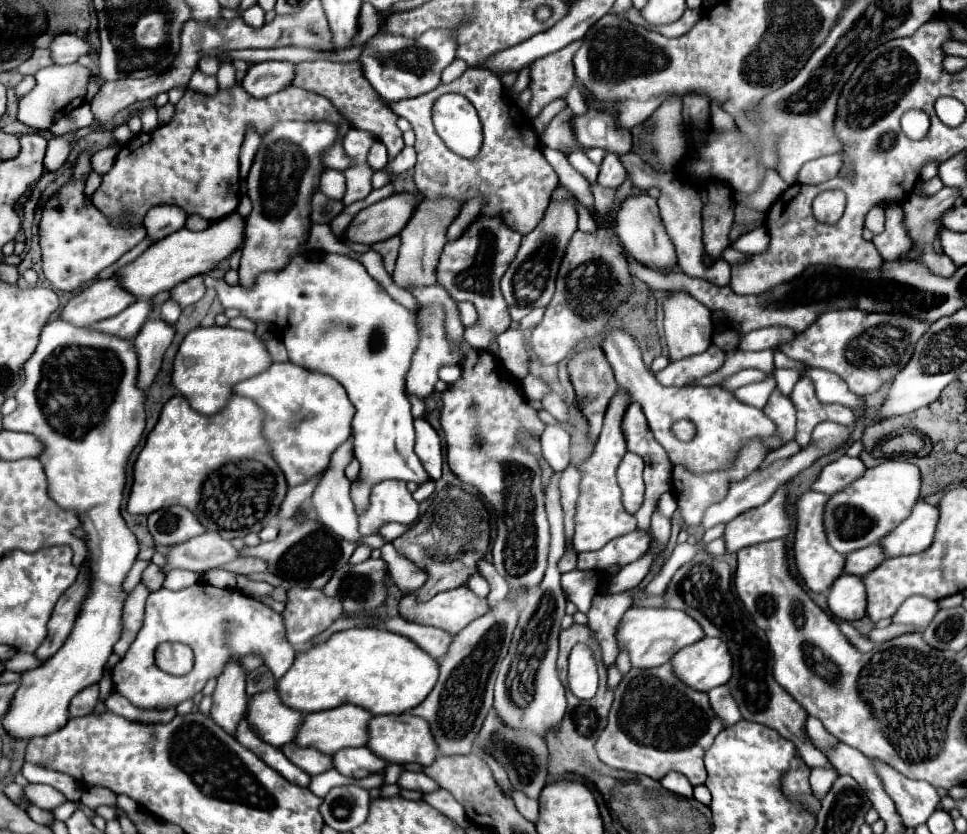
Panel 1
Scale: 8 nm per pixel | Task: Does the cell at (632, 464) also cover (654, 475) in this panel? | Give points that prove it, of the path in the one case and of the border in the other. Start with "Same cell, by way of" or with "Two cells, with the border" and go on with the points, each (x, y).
Two cells, with the border (628, 452), (639, 454), (639, 457), (644, 461), (644, 471), (642, 474), (646, 487), (644, 503), (641, 505), (640, 510), (634, 514)

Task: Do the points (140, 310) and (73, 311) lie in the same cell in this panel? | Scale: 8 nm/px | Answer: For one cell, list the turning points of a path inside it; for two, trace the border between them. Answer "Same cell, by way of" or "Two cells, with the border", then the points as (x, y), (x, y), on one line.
Two cells, with the border (87, 328), (99, 321), (104, 321), (109, 319), (109, 317), (118, 315), (138, 300)

